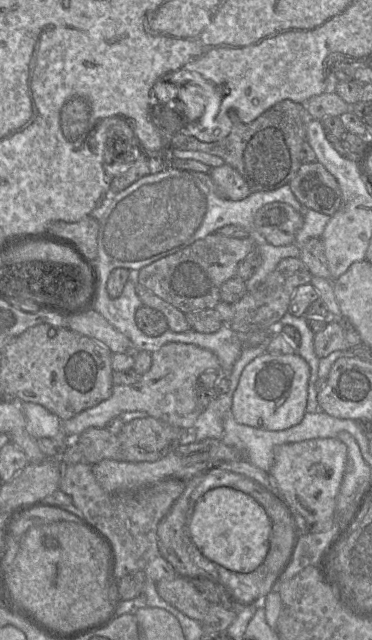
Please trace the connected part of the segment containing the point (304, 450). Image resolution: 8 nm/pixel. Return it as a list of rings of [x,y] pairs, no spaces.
[[[338,438],[310,439],[277,446],[269,475],[275,482],[283,505],[306,520],[306,532],[327,531],[334,525],[336,497],[347,463],[347,447]]]

